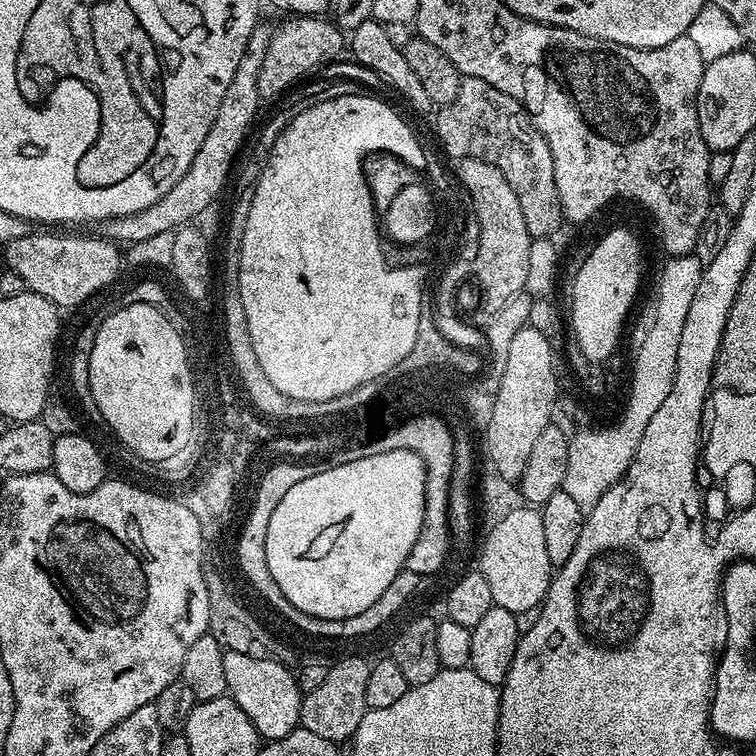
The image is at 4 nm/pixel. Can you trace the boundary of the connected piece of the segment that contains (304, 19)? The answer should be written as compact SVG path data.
M296 16L285 20L288 21L280 29L277 27L273 31L266 58L258 70L258 94L264 102L282 95L285 91L284 96L293 85L308 76L307 72L312 72L319 64L334 59L343 48L344 51L346 48L345 33L337 28L331 19L320 16Z

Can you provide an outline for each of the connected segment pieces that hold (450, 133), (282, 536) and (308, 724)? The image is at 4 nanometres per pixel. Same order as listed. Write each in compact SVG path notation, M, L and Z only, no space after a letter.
M466 76L461 79L460 89L453 101L443 105L439 109L440 112L436 116L436 136L440 139L440 144L444 147L444 152L448 156L453 156L456 162L462 160L481 160L482 162L490 162L490 166L494 166L498 170L502 170L502 178L506 178L506 182L510 182L510 190L514 190L514 194L518 194L518 206L522 206L522 218L526 218L526 230L534 238L552 238L555 232L562 225L562 213L560 211L560 200L556 194L554 186L554 158L550 154L550 146L546 142L546 138L537 131L535 124L532 123L532 117L529 116L526 109L520 105L517 100L510 98L510 94L506 94L502 90L494 90L494 86L490 86L490 82L482 82L482 78L474 78Z
M400 448L392 449L388 453L374 454L372 457L348 460L345 465L336 466L332 470L322 470L313 477L305 478L296 485L290 486L290 490L271 515L270 524L266 530L266 562L269 563L274 582L278 582L279 589L289 602L308 615L328 620L353 618L356 614L368 610L374 602L378 602L382 598L383 591L394 582L396 576L399 576L407 565L411 548L415 540L421 536L424 524L425 475L426 465L420 455L415 450Z
M344 656L329 667L326 678L314 690L303 693L300 702L299 727L326 738L331 744L338 745L344 739L352 739L366 711L366 682L370 678L369 661L360 656Z

